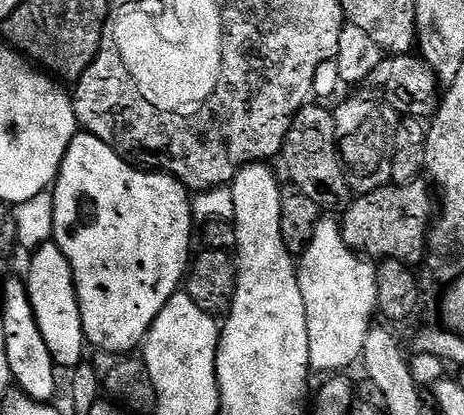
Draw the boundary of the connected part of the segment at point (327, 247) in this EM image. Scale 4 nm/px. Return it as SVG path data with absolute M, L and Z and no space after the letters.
M322 217L314 225L314 236L312 241L306 246L305 251L301 252L300 262L297 264L298 268L298 280L300 281L300 293L304 297L304 309L306 310L306 316L308 317L308 349L310 350L310 365L315 372L318 371L330 371L326 373L342 373L349 363L357 364L362 358L362 349L364 347L364 341L366 340L366 334L370 331L372 326L372 320L375 318L378 302L376 301L376 267L373 262L367 261L363 256L350 250L349 243L342 237L339 224L333 223L333 218Z

